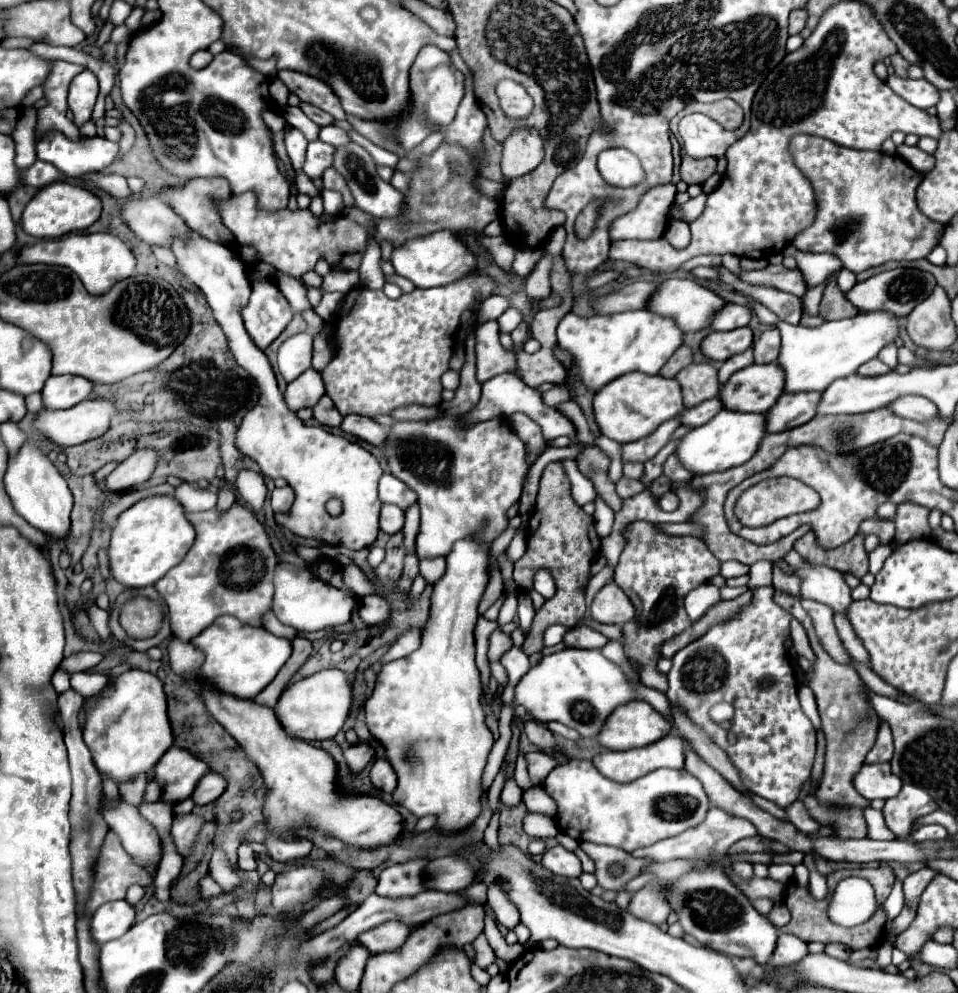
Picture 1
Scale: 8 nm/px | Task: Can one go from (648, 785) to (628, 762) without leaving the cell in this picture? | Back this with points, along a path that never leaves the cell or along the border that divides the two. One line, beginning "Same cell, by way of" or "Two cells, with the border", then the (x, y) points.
Two cells, with the border (592, 761), (595, 768), (603, 776), (620, 783), (632, 782), (659, 768), (684, 769)

